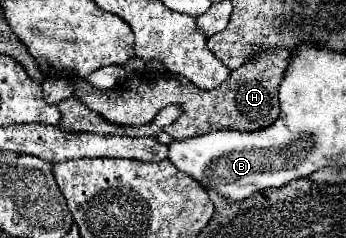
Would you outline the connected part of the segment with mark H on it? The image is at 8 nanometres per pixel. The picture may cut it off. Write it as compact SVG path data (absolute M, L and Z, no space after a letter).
M260 50L252 54L252 58L244 66L232 70L228 80L214 90L196 88L184 76L172 72L158 74L156 78L146 78L146 72L140 72L132 74L132 78L120 82L120 86L114 86L110 90L100 90L90 82L78 80L74 82L74 96L82 100L90 110L104 116L108 122L122 126L148 124L154 120L160 108L168 104L178 104L182 108L182 116L174 124L164 128L164 132L170 134L174 140L184 140L190 136L228 128L252 132L270 126L278 118L278 86L288 62L290 50Z

